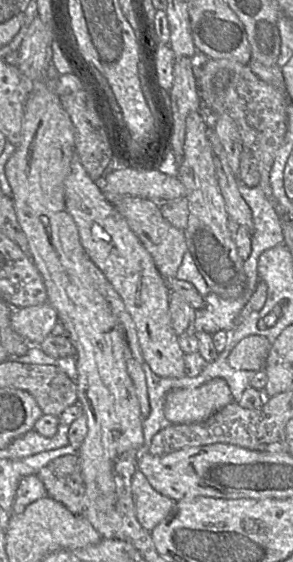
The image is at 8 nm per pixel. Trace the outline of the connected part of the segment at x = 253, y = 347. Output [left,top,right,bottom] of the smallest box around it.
[229,335,272,370]

